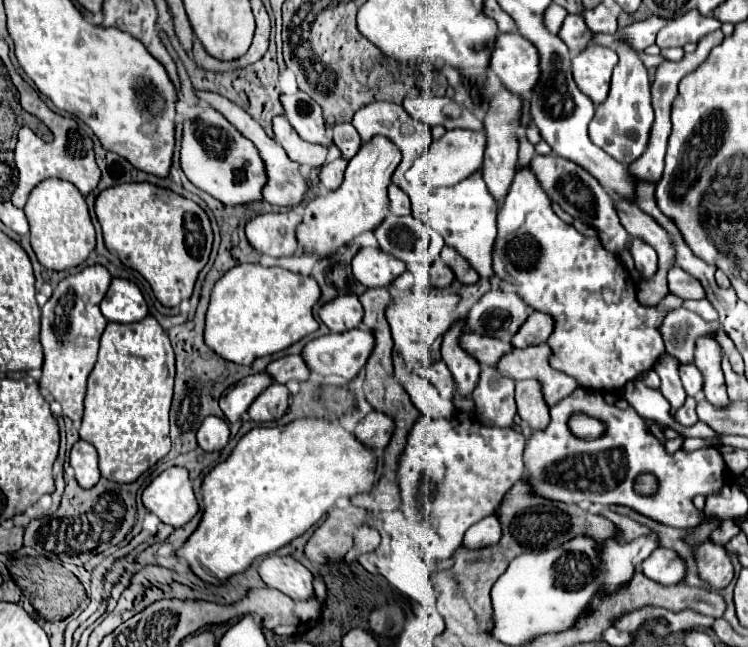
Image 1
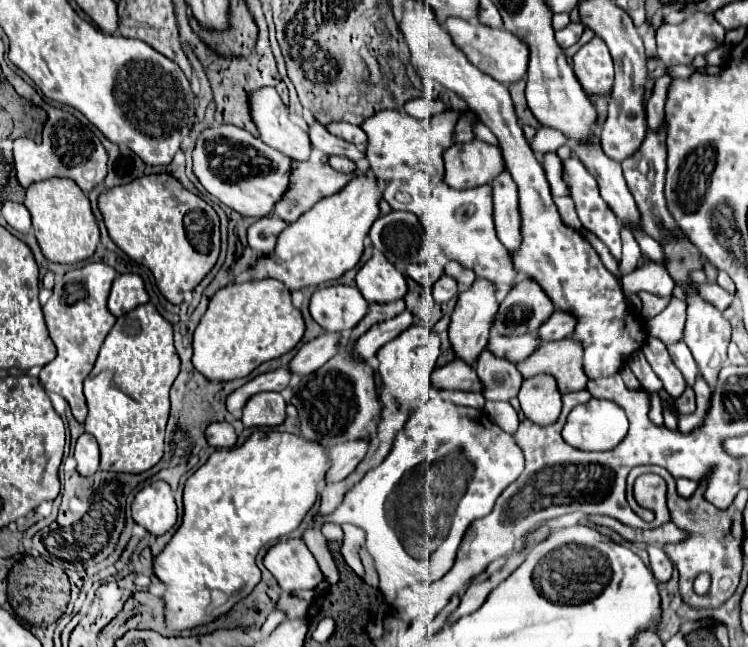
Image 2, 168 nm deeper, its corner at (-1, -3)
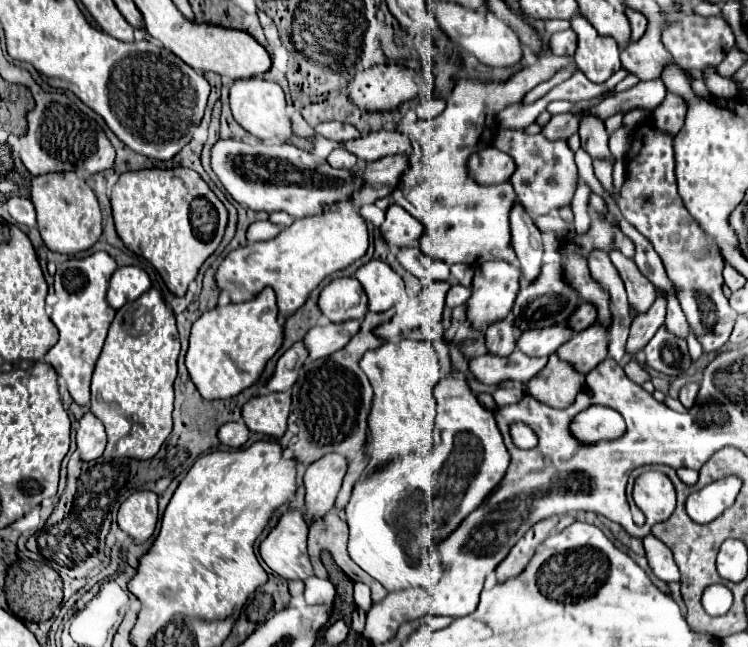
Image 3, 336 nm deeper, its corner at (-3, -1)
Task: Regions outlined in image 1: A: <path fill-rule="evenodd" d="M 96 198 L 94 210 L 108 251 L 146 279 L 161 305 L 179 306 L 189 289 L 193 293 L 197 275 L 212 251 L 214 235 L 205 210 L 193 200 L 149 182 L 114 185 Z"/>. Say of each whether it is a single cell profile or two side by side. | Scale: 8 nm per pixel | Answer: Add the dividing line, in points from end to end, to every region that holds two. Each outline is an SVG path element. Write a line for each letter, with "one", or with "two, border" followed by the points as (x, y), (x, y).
A: one

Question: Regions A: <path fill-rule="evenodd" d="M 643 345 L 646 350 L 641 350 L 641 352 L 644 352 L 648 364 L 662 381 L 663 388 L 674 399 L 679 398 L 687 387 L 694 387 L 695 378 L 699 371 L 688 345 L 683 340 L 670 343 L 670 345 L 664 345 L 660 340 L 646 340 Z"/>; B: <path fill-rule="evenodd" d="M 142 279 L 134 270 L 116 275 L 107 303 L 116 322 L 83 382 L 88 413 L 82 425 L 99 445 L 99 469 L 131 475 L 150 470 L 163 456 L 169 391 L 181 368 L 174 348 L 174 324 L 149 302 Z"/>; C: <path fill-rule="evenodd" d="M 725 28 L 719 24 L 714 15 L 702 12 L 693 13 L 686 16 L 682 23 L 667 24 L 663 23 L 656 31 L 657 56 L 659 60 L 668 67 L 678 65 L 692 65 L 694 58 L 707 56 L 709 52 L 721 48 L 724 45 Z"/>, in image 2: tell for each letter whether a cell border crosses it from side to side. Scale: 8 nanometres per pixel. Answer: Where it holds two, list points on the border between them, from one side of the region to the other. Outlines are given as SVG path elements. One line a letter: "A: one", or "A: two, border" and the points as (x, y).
A: two, border (667, 345), (667, 352), (683, 376), (687, 386)
B: two, border (148, 302), (137, 305), (116, 319)
C: one

